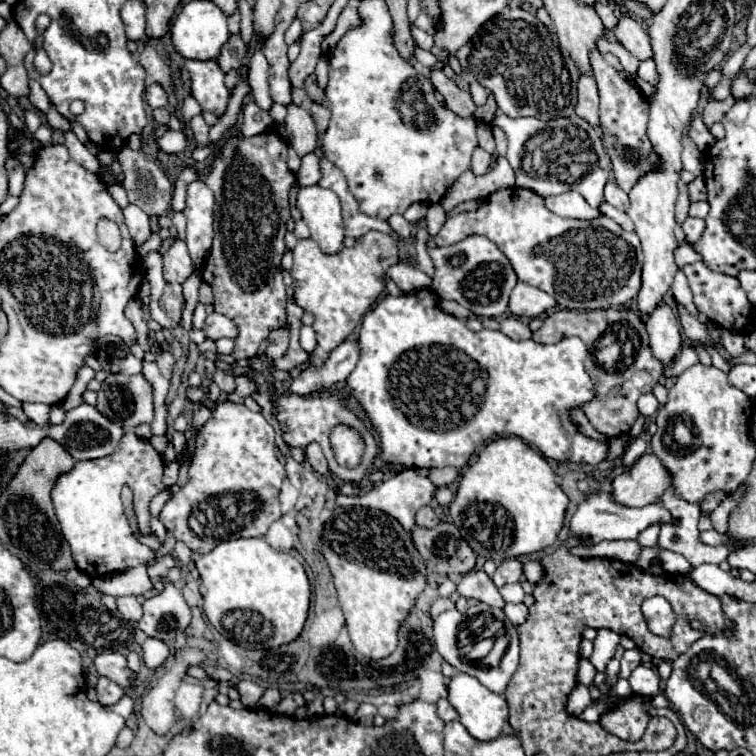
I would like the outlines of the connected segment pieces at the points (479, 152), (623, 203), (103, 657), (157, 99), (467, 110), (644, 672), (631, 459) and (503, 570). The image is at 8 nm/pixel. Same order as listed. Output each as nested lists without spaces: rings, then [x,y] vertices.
[[[481,147],[475,149],[473,153],[473,161],[471,161],[471,171],[475,175],[485,175],[489,171],[489,165],[491,165],[491,155],[487,151],[483,151]]]
[[[609,181],[605,185],[605,201],[611,203],[613,207],[619,207],[619,209],[627,209],[629,207],[629,197],[623,189],[619,189],[619,185],[615,181]]]
[[[101,653],[95,657],[95,669],[99,675],[125,687],[129,683],[131,671],[127,669],[127,659],[121,653]]]
[[[149,85],[145,91],[145,99],[149,103],[149,107],[165,107],[167,105],[167,95],[161,89],[161,85]]]
[[[442,69],[431,71],[430,80],[435,89],[443,95],[447,109],[451,109],[459,117],[473,117],[475,105],[471,101],[471,95],[463,89],[459,89]]]
[[[639,665],[629,675],[629,683],[631,683],[633,691],[639,693],[639,695],[647,695],[647,697],[653,697],[653,695],[659,693],[659,681],[661,681],[661,677],[653,667]]]
[[[641,437],[633,439],[633,441],[627,445],[625,455],[623,455],[623,463],[625,463],[625,467],[631,467],[631,465],[633,465],[645,451],[647,451],[647,443],[645,443]]]
[[[521,559],[503,561],[503,563],[497,567],[495,575],[493,575],[493,583],[495,583],[497,587],[507,585],[507,583],[519,583],[521,575],[523,575],[523,561],[521,561]]]

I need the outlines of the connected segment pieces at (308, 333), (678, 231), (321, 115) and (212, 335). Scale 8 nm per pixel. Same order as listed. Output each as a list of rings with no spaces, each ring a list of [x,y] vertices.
[[[301,327],[301,335],[299,335],[299,343],[301,343],[301,349],[305,353],[311,353],[315,349],[315,333],[311,327]]]
[[[679,181],[679,195],[675,204],[675,235],[677,235],[677,241],[679,243],[687,243],[685,241],[685,235],[683,235],[683,229],[681,229],[681,223],[688,217],[690,201],[687,191],[685,191],[685,183]]]
[[[313,101],[313,103],[309,105],[309,113],[311,113],[311,117],[313,117],[315,125],[317,125],[317,131],[323,133],[323,131],[327,129],[327,125],[329,125],[329,109],[327,109],[325,105]]]
[[[213,311],[205,319],[203,333],[207,335],[207,339],[216,341],[222,337],[229,337],[229,339],[235,337],[237,335],[237,329],[235,329],[235,325],[225,315],[219,315],[219,313]]]

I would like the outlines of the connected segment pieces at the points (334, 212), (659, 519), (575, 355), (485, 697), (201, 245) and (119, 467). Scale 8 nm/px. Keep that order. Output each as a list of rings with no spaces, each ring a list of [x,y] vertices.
[[[319,185],[301,187],[297,209],[311,231],[311,239],[323,253],[337,253],[343,247],[343,219],[339,199],[331,189]]]
[[[591,493],[577,509],[577,513],[573,515],[571,523],[569,523],[569,537],[579,537],[575,539],[579,543],[579,547],[595,547],[599,541],[605,539],[637,539],[637,535],[647,529],[649,525],[667,525],[667,521],[671,521],[671,513],[667,513],[667,509],[663,509],[663,505],[651,503],[639,509],[633,507],[623,507],[611,501],[611,493]]]
[[[433,289],[427,291],[413,291],[413,293],[401,293],[399,297],[393,295],[385,295],[383,301],[379,301],[365,317],[363,317],[363,325],[361,325],[361,333],[359,333],[359,345],[361,345],[361,359],[357,363],[357,367],[353,369],[353,373],[347,377],[347,385],[353,389],[353,395],[357,397],[359,405],[365,409],[365,413],[369,415],[369,419],[373,421],[375,429],[379,431],[381,437],[381,461],[385,463],[395,463],[407,469],[421,469],[421,467],[447,467],[453,465],[457,469],[463,469],[469,463],[469,457],[475,453],[475,449],[485,443],[491,441],[493,437],[507,437],[507,435],[517,435],[521,437],[525,443],[537,447],[545,457],[549,459],[557,459],[557,461],[575,461],[575,463],[589,463],[595,465],[599,461],[605,459],[609,445],[603,441],[595,441],[589,439],[585,435],[581,435],[567,419],[567,409],[569,407],[581,407],[583,403],[593,399],[593,383],[583,367],[587,353],[587,347],[583,345],[583,341],[579,341],[577,337],[567,337],[555,345],[541,345],[535,341],[513,341],[507,335],[503,335],[501,331],[491,331],[491,329],[481,329],[479,333],[473,333],[467,329],[463,319],[457,319],[449,313],[445,313],[439,303],[437,303],[437,293]]]
[[[459,673],[455,677],[451,677],[449,685],[449,703],[455,707],[455,711],[459,713],[459,721],[463,723],[463,727],[477,739],[477,741],[491,741],[495,737],[499,737],[501,727],[507,721],[507,703],[503,695],[495,695],[491,693],[487,687],[483,687],[475,677]]]
[[[203,181],[187,185],[187,207],[183,215],[187,219],[185,243],[193,261],[205,261],[213,239],[213,193]]]
[[[133,431],[123,435],[113,455],[91,461],[77,461],[71,473],[63,473],[63,477],[59,477],[59,481],[53,485],[51,499],[55,505],[55,515],[61,523],[63,537],[73,551],[77,567],[91,577],[121,573],[155,557],[155,551],[137,541],[137,535],[131,531],[125,519],[119,497],[123,485],[133,489],[133,509],[137,515],[139,533],[151,533],[149,503],[157,493],[165,489],[163,459],[149,441],[139,439]]]

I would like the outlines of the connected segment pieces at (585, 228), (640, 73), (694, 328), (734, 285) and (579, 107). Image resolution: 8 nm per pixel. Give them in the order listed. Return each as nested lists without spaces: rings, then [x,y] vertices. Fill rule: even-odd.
[[[509,187],[491,193],[475,211],[449,217],[434,240],[438,247],[449,247],[471,235],[485,235],[497,243],[511,261],[517,279],[551,293],[561,309],[619,307],[639,293],[641,241],[605,215],[591,221],[559,217],[545,207],[543,197],[537,193]],[[551,259],[559,259],[559,263]]]
[[[653,59],[642,61],[637,69],[637,77],[647,81],[647,83],[655,83],[657,81],[657,73],[655,73],[655,63]]]
[[[677,305],[677,311],[679,311],[679,319],[681,319],[681,325],[683,325],[683,333],[691,339],[691,341],[703,341],[707,345],[713,345],[707,331],[703,329],[703,325],[687,313],[687,309],[683,305]]]
[[[693,263],[693,265],[685,265],[683,273],[689,281],[689,287],[693,291],[693,303],[695,307],[707,315],[713,323],[717,323],[723,329],[729,331],[745,331],[747,325],[751,323],[751,313],[753,313],[753,305],[749,303],[747,295],[743,293],[737,277],[729,277],[723,273],[717,273],[713,269],[709,269],[703,263]]]
[[[581,73],[579,83],[577,83],[577,105],[575,105],[575,111],[587,123],[591,123],[593,127],[597,127],[599,125],[597,105],[599,105],[599,95],[597,95],[595,79],[591,75]]]

